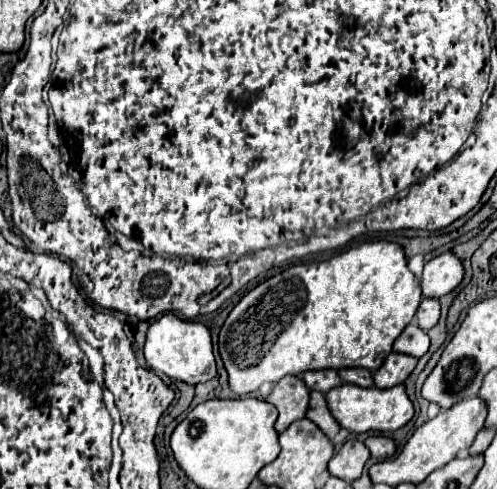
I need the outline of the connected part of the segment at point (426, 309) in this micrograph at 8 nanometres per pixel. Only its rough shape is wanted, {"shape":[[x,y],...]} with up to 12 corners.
{"shape":[[424,297],[416,311],[416,325],[432,329],[440,319],[438,299]]}

